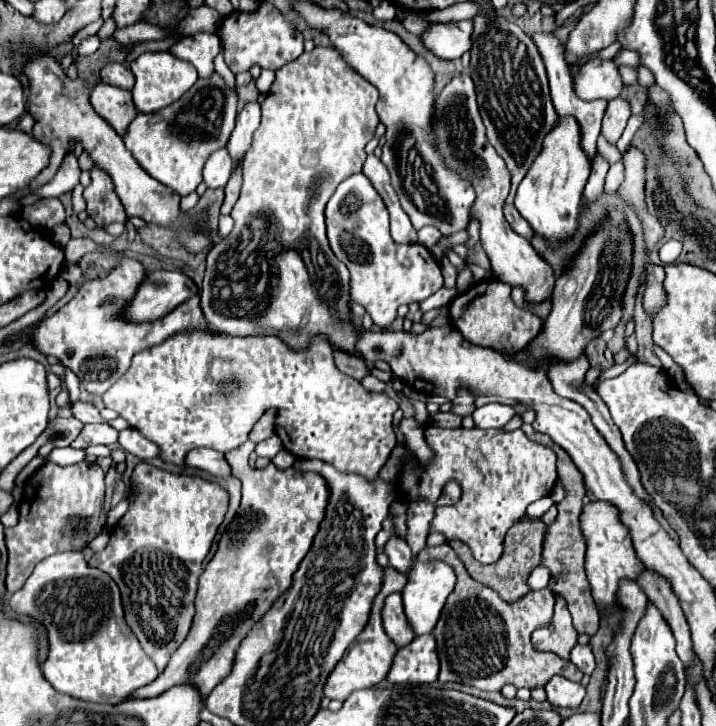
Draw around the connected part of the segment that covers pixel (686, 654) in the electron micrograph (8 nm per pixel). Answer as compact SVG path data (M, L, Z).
M643 569L639 575L637 585L647 593L647 597L659 607L663 617L667 619L675 639L677 639L677 653L685 667L693 659L693 649L691 649L691 633L687 619L683 617L683 609L679 605L679 597L675 597L675 591L671 589L669 581L663 581L659 573L651 573L651 569Z

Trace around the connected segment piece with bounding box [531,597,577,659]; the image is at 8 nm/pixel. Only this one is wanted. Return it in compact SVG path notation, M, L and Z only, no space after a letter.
M557 597L555 615L547 627L541 627L533 633L531 643L537 651L549 651L561 659L569 659L571 649L577 643L577 631L571 623L571 615L565 607L565 599Z

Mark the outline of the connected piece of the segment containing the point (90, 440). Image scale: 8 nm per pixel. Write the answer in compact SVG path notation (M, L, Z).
M87 423L83 425L79 437L71 443L71 447L75 449L83 449L89 445L113 445L117 443L117 431L105 423Z

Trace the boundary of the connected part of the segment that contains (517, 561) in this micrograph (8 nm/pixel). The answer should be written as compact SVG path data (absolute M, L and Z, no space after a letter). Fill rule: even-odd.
M523 517L521 521L517 521L509 531L507 531L507 537L505 537L505 549L503 549L503 555L499 559L499 563L491 563L491 565L483 565L479 561L473 559L473 555L469 553L469 547L463 545L461 541L451 541L449 545L453 547L453 551L457 553L457 557L461 559L461 563L465 565L465 569L469 571L469 575L491 587L493 591L499 593L499 597L507 603L515 603L517 599L521 599L529 589L525 585L529 573L533 567L537 567L541 563L541 545L543 545L543 535L545 535L545 523L541 519L527 519Z

